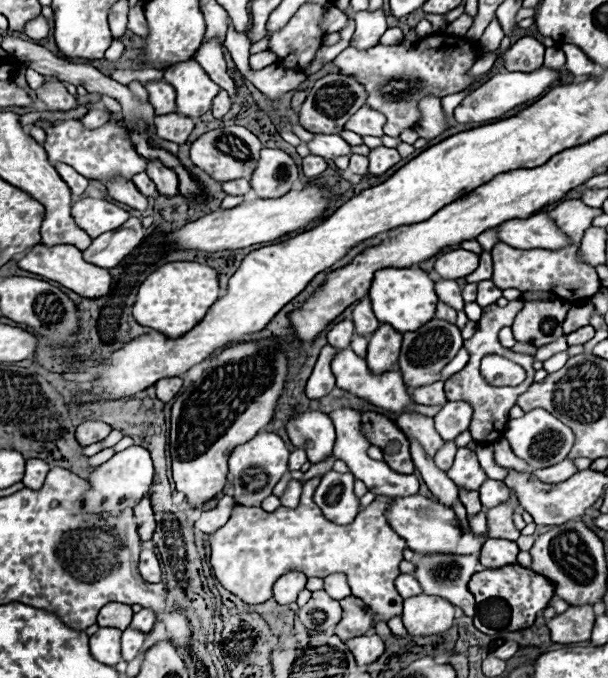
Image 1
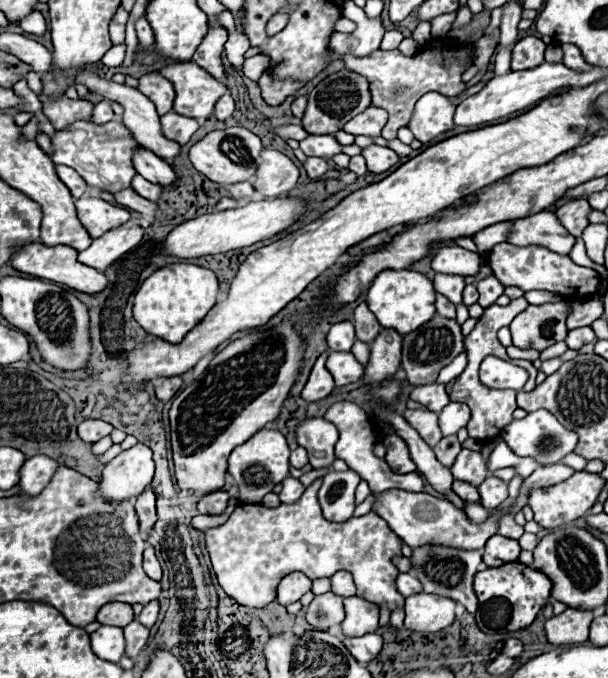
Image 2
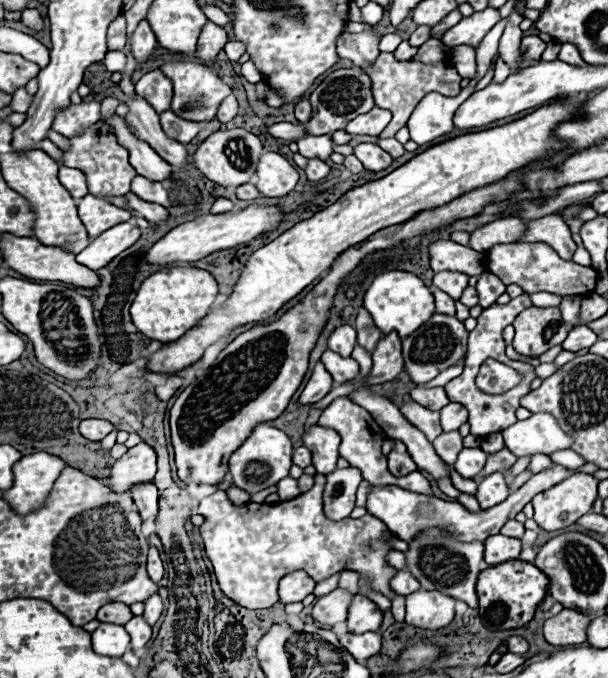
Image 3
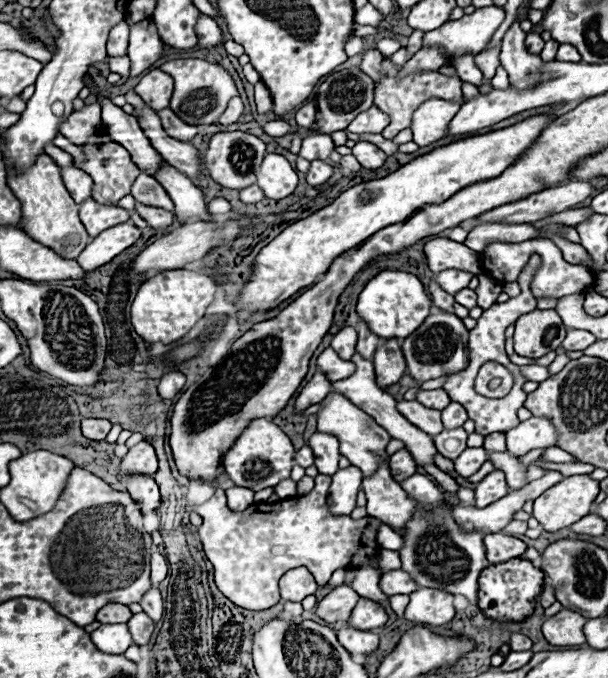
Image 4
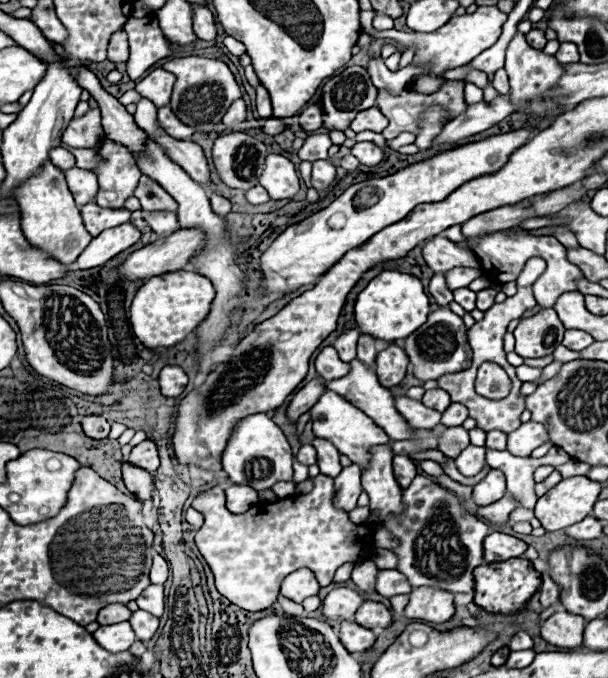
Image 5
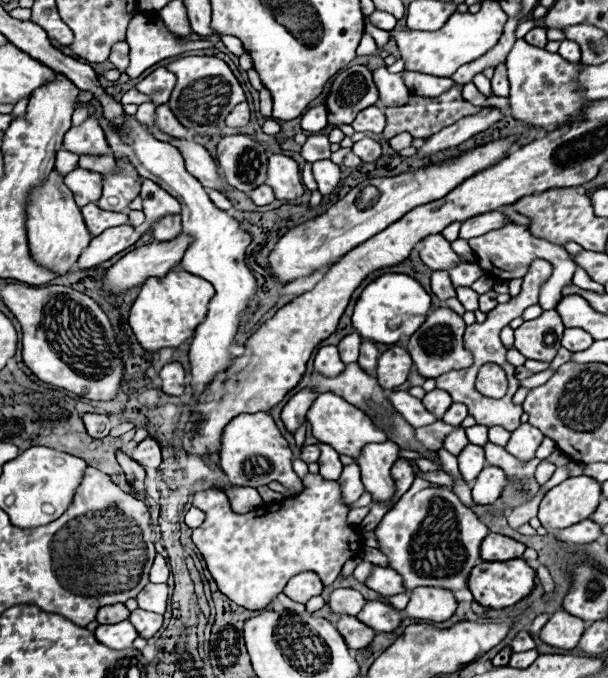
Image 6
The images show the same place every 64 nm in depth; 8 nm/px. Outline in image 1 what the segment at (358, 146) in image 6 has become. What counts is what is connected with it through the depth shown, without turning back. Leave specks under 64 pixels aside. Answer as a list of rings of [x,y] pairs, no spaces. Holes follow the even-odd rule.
[[[378,146],[374,150],[370,150],[368,154],[370,160],[370,174],[380,176],[386,170],[390,170],[394,164],[400,162],[400,154],[396,148],[386,148],[386,146]]]

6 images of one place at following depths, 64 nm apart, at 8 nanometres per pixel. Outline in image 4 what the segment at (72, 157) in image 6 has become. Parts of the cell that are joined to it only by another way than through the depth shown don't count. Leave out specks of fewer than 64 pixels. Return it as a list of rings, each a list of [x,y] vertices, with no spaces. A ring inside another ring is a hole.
[[[46,146],[46,154],[60,166],[60,168],[66,168],[66,166],[72,166],[74,164],[74,158],[68,154],[68,152],[64,152],[62,148],[58,148],[58,146]]]

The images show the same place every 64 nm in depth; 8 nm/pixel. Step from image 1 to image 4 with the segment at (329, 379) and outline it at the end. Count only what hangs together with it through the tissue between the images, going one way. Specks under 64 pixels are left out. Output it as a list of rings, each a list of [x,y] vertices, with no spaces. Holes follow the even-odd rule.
[[[318,370],[316,374],[314,374],[314,378],[300,390],[300,394],[298,394],[298,398],[296,398],[296,404],[294,404],[294,408],[296,408],[296,412],[304,412],[306,408],[310,408],[312,404],[318,404],[322,398],[326,398],[326,394],[330,394],[330,382],[328,382],[328,378]]]

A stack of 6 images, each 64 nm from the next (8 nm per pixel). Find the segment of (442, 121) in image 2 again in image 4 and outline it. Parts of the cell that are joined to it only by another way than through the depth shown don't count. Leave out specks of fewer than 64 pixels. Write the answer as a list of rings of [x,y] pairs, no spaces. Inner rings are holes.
[[[438,98],[424,102],[413,114],[414,142],[418,146],[428,146],[440,140],[446,134],[446,126],[456,115],[458,108],[460,104],[452,104],[452,102],[438,100]]]

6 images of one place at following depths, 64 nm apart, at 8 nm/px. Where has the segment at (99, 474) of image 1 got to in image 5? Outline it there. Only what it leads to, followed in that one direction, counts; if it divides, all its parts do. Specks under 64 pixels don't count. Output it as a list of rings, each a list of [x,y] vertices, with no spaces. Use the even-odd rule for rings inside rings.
[[[152,440],[140,442],[138,446],[132,448],[132,452],[130,452],[130,456],[128,456],[128,462],[134,464],[134,466],[144,468],[144,470],[148,470],[148,472],[154,472],[154,470],[158,468],[158,464],[160,464],[156,444],[154,444]]]

